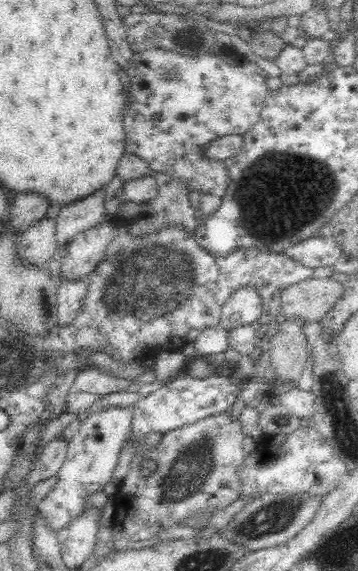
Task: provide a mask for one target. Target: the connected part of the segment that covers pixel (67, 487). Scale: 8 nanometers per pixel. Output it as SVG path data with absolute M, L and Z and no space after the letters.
M98 406L82 417L80 428L68 443L66 460L57 471L58 484L37 507L47 526L56 533L77 517L87 506L85 497L103 492L103 487L111 485L112 473L118 464L118 457L126 435L132 424L131 406Z

